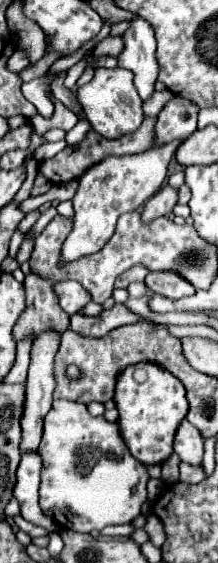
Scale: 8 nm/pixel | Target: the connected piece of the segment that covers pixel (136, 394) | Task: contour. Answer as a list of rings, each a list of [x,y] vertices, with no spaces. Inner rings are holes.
[[[138,363],[132,367],[126,367],[126,371],[120,373],[118,383],[116,383],[116,395],[114,395],[116,407],[118,407],[118,425],[120,433],[130,449],[130,453],[142,461],[144,465],[156,465],[164,463],[172,453],[174,453],[174,435],[182,423],[182,419],[188,413],[188,399],[186,399],[186,389],[180,379],[176,379],[170,371],[162,369],[160,365],[154,363]]]

